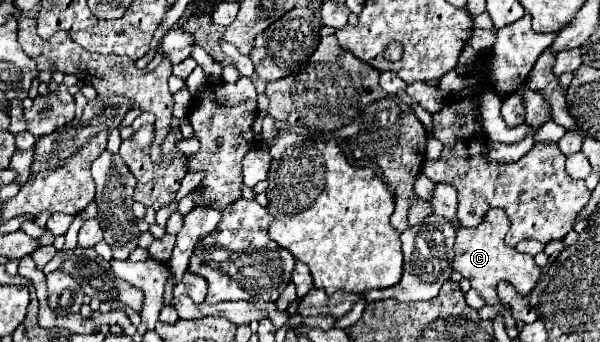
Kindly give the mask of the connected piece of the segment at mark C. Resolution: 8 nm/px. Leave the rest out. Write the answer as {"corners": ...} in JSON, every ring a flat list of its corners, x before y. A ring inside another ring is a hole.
{"corners":[[490,208,476,228,458,228,456,242,454,242,452,268,460,272,464,278,468,278,472,288,484,298,484,302,492,306,500,304,500,300,496,298,496,284,500,280,510,282,518,294,526,296,532,292,532,288,540,278,540,268,536,266,530,254,522,254,516,248,510,248,504,244,508,226,510,226,510,220,504,214,504,210]]}

